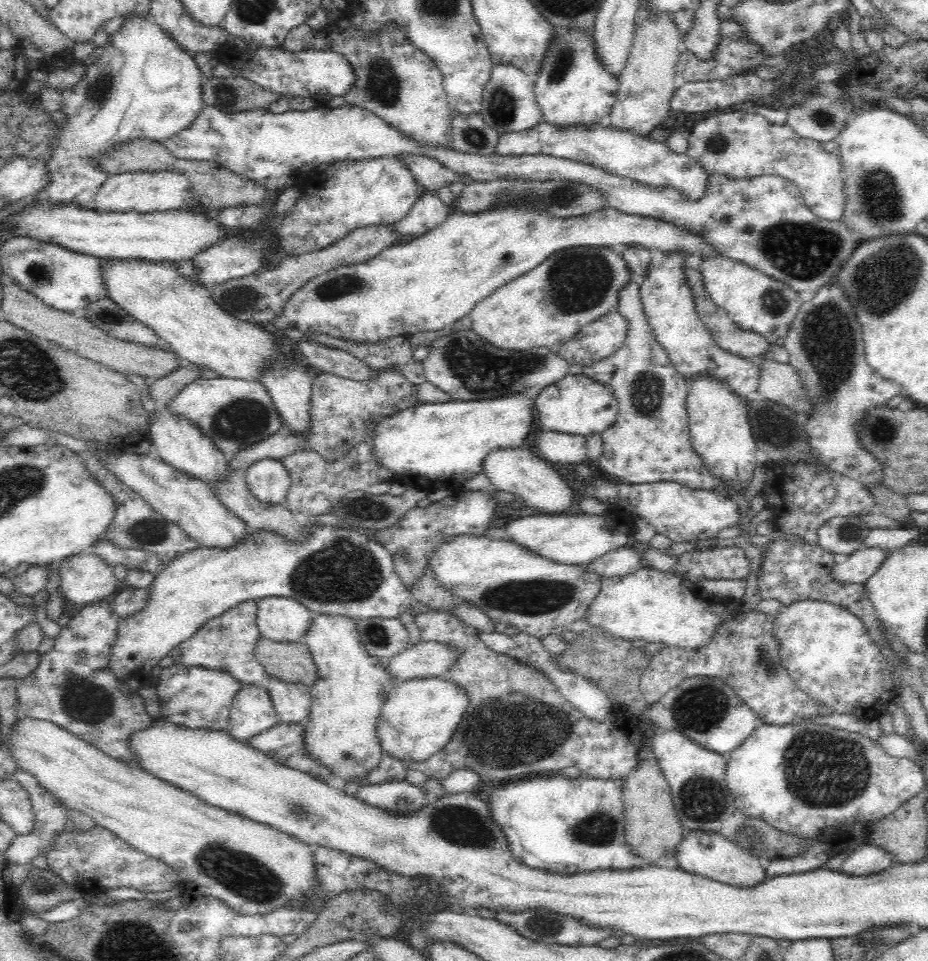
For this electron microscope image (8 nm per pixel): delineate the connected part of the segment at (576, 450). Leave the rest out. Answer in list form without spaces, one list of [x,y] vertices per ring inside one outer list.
[[[543,430],[538,438],[537,455],[558,464],[581,464],[587,459],[584,436]]]

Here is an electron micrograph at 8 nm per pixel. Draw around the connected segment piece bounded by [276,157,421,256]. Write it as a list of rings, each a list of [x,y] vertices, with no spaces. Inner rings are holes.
[[[396,157],[346,159],[331,163],[328,170],[334,170],[334,173],[326,178],[323,186],[316,188],[315,194],[300,196],[294,208],[286,216],[276,217],[276,236],[280,238],[282,250],[288,252],[288,255],[298,256],[322,250],[344,239],[344,236],[358,228],[394,225],[408,215],[420,196],[421,189],[417,186],[415,177],[412,176],[405,162]]]

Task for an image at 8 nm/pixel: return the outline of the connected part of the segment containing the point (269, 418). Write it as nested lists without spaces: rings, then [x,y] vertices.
[[[206,374],[187,384],[168,404],[170,412],[192,421],[228,459],[236,452],[282,430],[278,411],[259,380],[236,380]]]

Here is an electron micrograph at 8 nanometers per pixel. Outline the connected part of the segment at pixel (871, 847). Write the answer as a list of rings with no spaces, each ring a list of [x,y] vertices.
[[[866,843],[848,851],[845,861],[841,864],[840,872],[848,876],[870,876],[884,872],[893,864],[893,858],[879,845]]]

